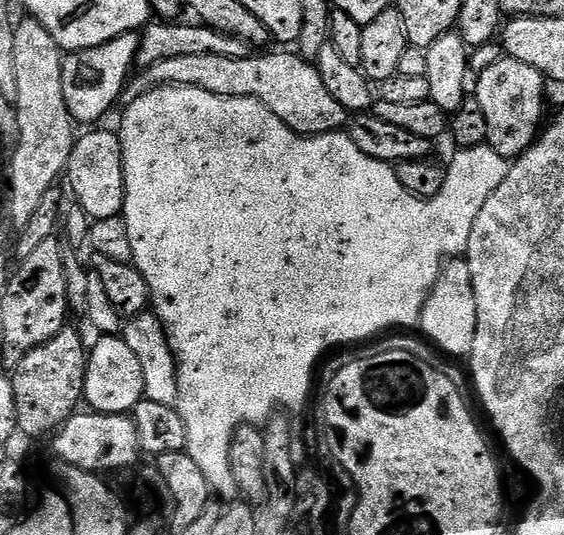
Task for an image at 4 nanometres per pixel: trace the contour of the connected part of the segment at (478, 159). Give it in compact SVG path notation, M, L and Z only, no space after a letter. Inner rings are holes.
M159 86L125 105L124 111L120 131L122 169L126 179L124 219L128 226L128 238L132 242L133 265L140 270L144 282L148 282L152 312L162 323L175 358L178 375L176 407L188 430L185 451L192 462L200 466L200 474L204 474L213 495L215 492L219 501L234 502L240 496L230 465L230 444L234 440L234 431L243 426L265 425L279 410L288 410L284 408L304 407L310 396L314 367L329 348L366 340L397 324L402 328L409 324L417 325L426 295L430 293L443 264L465 253L472 226L480 210L484 210L484 202L488 202L500 182L504 182L510 173L511 161L496 154L496 150L492 150L487 143L455 151L450 169L445 169L440 190L431 200L424 200L408 194L408 190L400 186L397 171L376 158L368 158L368 154L361 152L345 131L302 136L280 122L280 118L276 118L268 106L253 98L217 96L199 88Z

